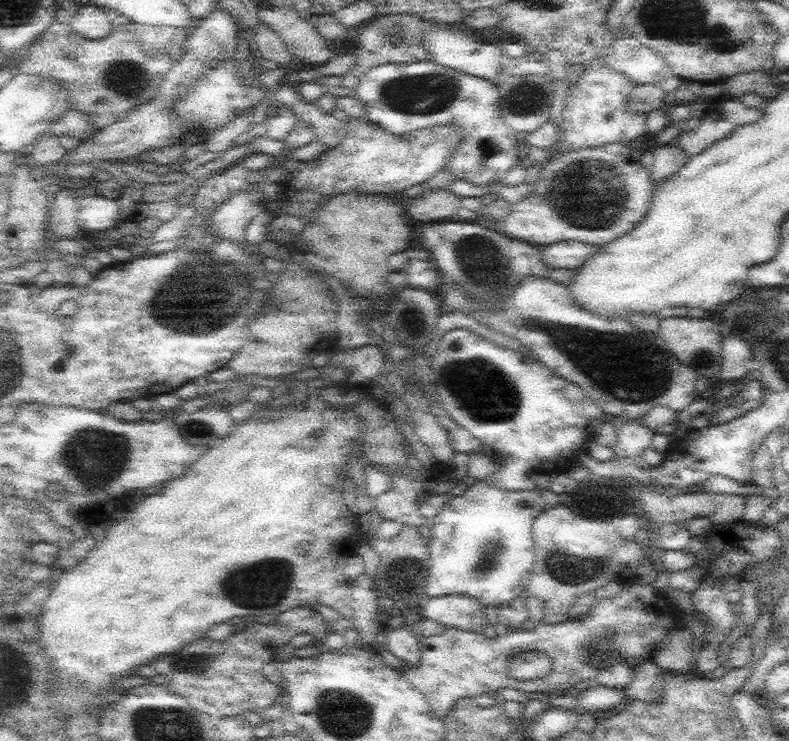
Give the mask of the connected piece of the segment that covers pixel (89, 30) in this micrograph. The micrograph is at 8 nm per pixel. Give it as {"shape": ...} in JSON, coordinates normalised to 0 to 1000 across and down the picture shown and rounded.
{"shape":[[[114,5],[99,11],[89,23],[90,36],[114,54],[129,54],[137,49],[144,36],[141,18],[125,8]]]}

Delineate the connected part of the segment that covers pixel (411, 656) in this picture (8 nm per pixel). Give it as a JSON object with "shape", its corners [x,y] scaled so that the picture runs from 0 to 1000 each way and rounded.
{"shape":[[[510,845],[504,849],[493,849],[489,856],[492,860],[490,873],[506,893],[517,893],[527,899],[535,888],[532,877],[532,860],[522,850],[522,845]]]}

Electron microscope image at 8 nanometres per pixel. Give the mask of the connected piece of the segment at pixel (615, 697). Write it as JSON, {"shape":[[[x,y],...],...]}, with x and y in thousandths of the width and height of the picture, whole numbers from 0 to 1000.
{"shape":[[[755,922],[726,942],[726,954],[734,966],[738,962],[768,961],[792,945],[792,933]]]}

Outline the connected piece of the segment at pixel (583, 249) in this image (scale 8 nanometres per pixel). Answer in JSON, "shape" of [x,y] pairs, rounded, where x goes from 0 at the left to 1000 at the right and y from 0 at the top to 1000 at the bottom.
{"shape":[[[712,327],[688,333],[688,352],[700,362],[729,363],[740,356],[763,332],[748,328]]]}

